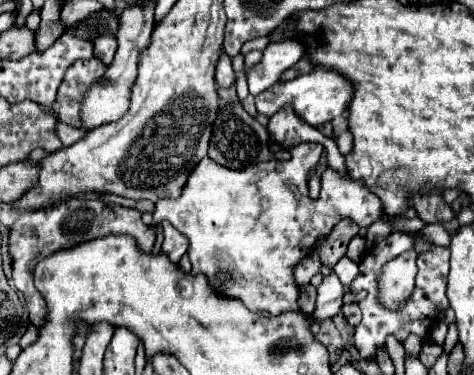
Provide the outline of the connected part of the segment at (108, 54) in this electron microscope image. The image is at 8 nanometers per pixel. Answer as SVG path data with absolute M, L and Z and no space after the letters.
M108 32L108 34L100 34L98 38L94 38L94 56L104 64L110 66L112 58L116 52L116 38Z

